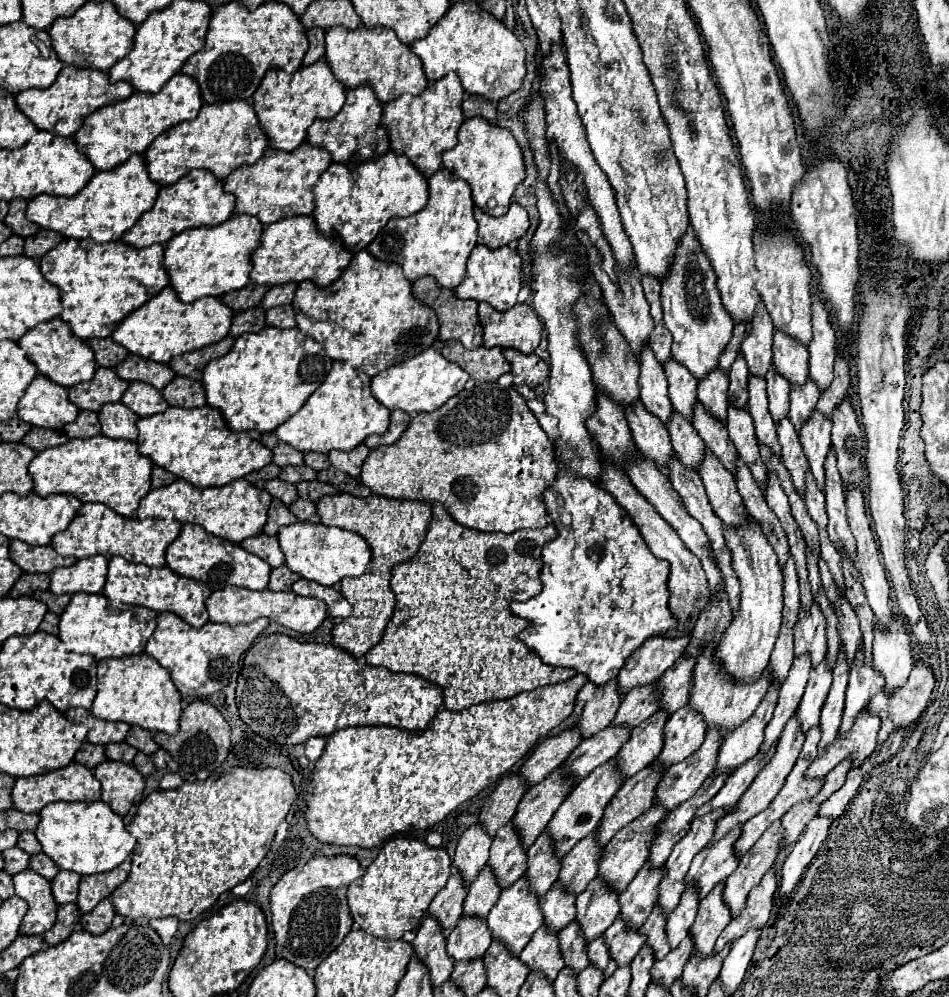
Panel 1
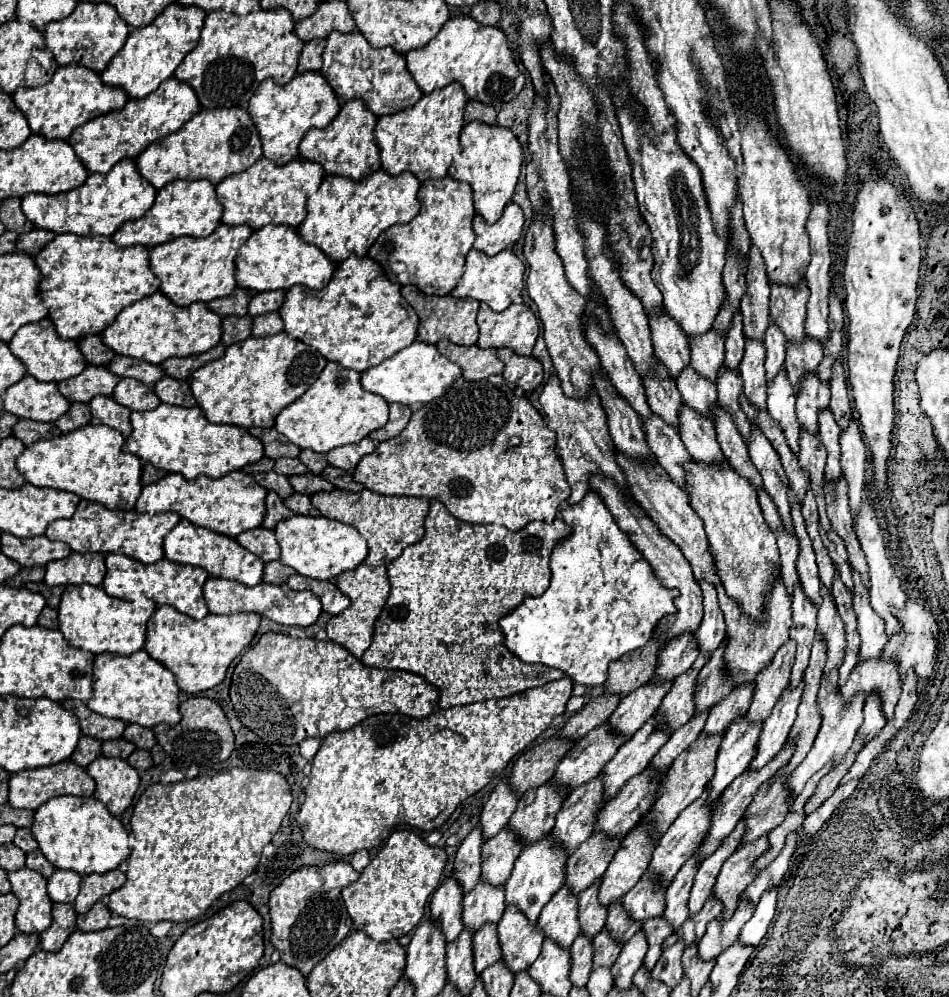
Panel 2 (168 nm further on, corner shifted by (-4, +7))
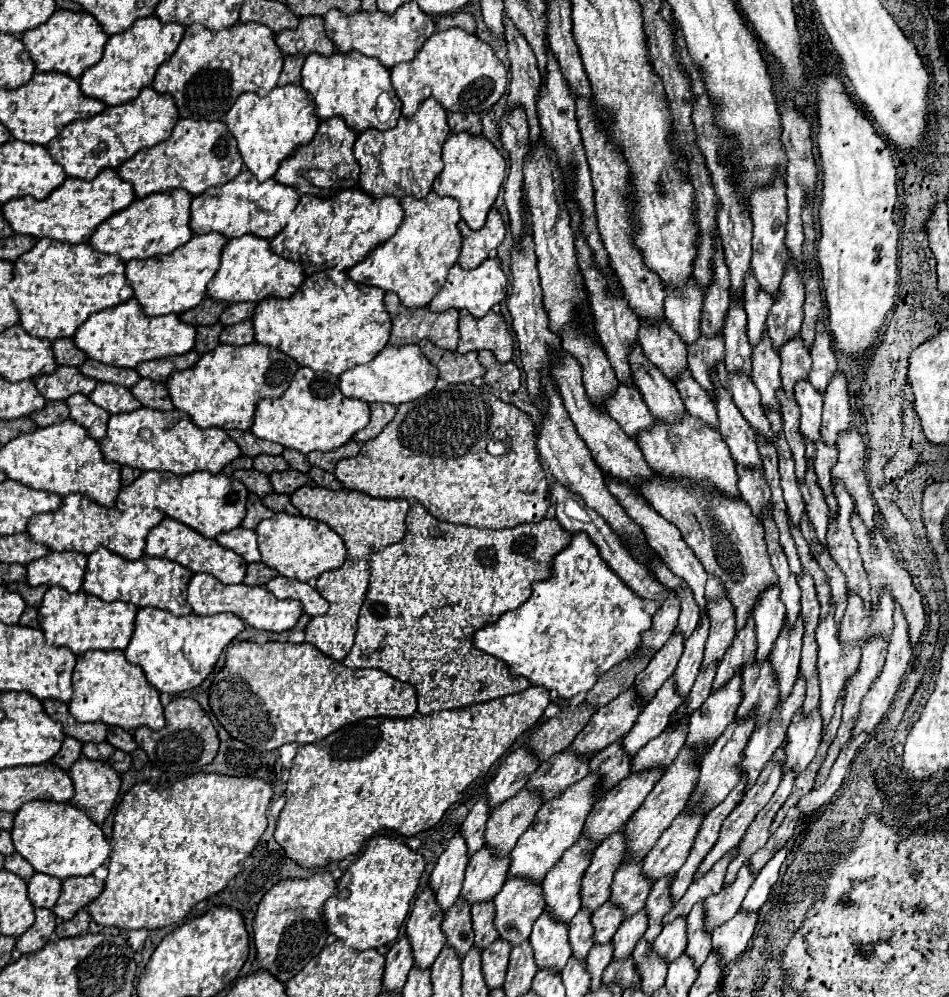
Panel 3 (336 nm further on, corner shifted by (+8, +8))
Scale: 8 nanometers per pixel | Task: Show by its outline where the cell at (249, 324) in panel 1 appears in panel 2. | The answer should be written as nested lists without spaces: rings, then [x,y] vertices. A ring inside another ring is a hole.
[[[252,315],[224,317],[222,319],[222,343],[232,345],[252,335]]]

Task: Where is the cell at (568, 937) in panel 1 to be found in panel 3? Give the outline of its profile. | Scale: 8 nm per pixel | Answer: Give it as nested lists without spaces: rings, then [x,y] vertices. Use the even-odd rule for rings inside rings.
[[[624,826],[610,834],[604,844],[600,844],[592,856],[592,862],[582,878],[582,906],[588,910],[596,910],[600,904],[604,904],[610,898],[610,886],[612,878],[618,870],[618,866],[624,860],[626,838],[624,838]]]

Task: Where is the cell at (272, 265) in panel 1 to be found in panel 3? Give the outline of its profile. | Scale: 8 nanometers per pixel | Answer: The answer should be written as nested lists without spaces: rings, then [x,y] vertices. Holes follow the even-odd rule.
[[[244,236],[240,240],[228,240],[222,248],[222,262],[212,282],[208,284],[208,298],[216,302],[262,302],[266,298],[290,298],[300,284],[304,274],[300,264],[284,260],[270,250],[268,240],[256,240],[256,236]]]

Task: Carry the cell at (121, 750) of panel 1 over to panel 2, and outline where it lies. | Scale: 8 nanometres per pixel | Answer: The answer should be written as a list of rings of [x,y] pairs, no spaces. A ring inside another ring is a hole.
[[[112,739],[112,741],[104,741],[102,743],[102,753],[106,757],[120,757],[120,759],[126,759],[128,755],[132,755],[136,747],[126,741],[126,739]]]

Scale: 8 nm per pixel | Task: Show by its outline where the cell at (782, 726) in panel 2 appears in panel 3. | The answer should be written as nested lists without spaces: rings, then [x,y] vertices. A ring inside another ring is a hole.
[[[798,616],[798,620],[796,620],[794,626],[790,626],[784,620],[780,636],[776,638],[776,644],[772,648],[770,660],[772,660],[772,670],[778,676],[780,700],[784,700],[784,696],[788,696],[788,692],[794,686],[796,674],[798,674],[798,664],[800,664],[802,634],[804,634],[804,624],[802,624],[800,616]]]

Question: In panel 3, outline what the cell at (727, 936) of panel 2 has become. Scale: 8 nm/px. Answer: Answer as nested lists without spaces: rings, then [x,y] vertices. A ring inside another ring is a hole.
[[[748,862],[738,870],[736,880],[732,884],[724,886],[716,896],[706,898],[704,902],[706,904],[706,928],[710,932],[718,928],[720,924],[724,924],[724,920],[730,920],[738,912],[752,882],[754,882],[754,874]]]

